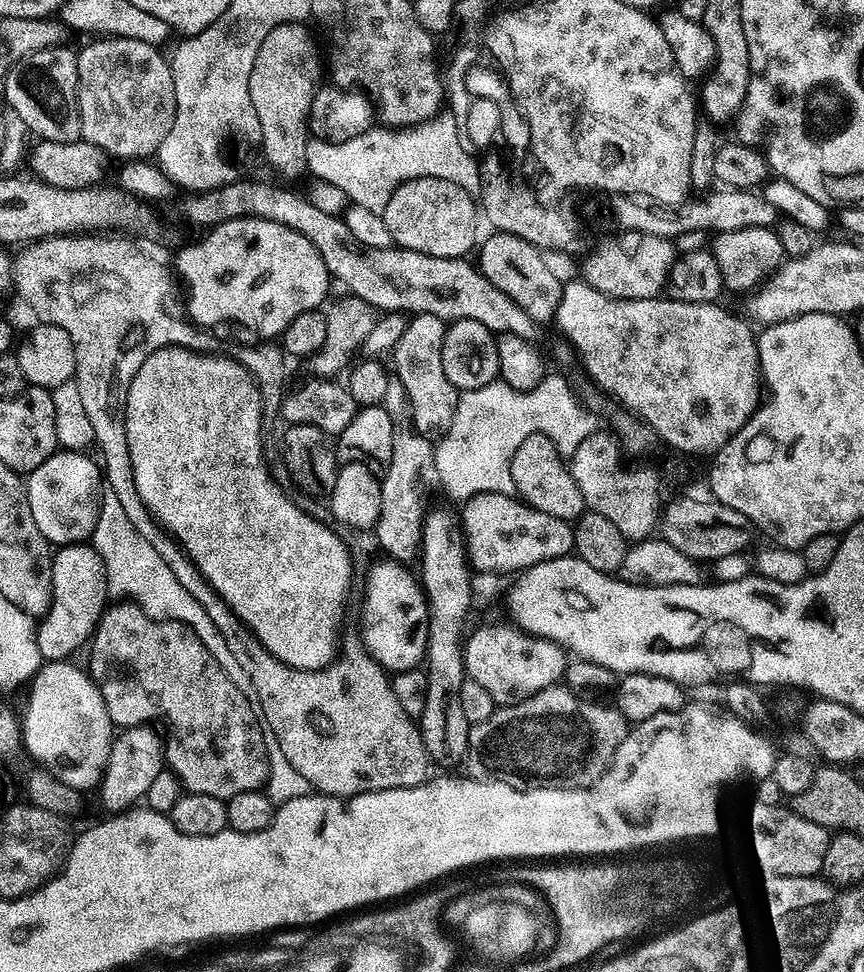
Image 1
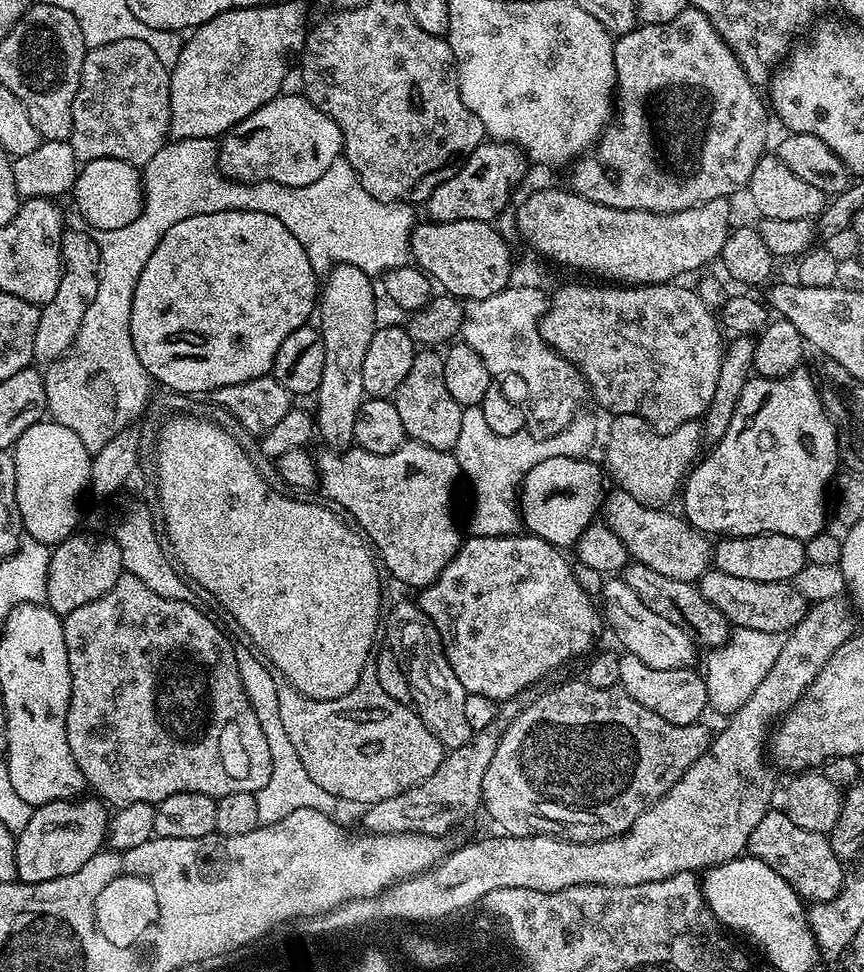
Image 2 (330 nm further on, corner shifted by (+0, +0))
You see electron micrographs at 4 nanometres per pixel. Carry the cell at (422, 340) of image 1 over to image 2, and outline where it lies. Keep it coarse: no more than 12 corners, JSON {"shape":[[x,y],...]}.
{"shape":[[417,351],[394,403],[407,439],[452,452],[464,408],[439,351]]}

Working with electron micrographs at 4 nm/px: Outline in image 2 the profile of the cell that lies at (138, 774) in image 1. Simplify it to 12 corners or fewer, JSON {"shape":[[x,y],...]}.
{"shape":[[99,798],[39,805],[16,836],[16,880],[66,878],[105,847]]}

